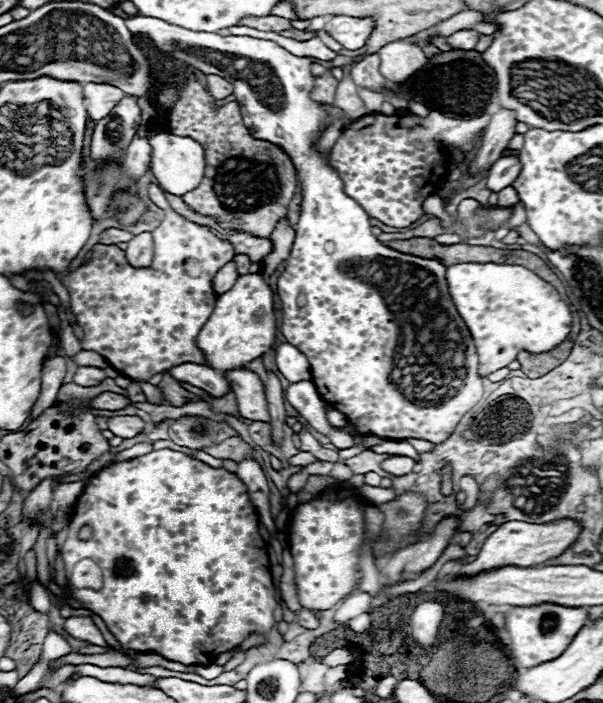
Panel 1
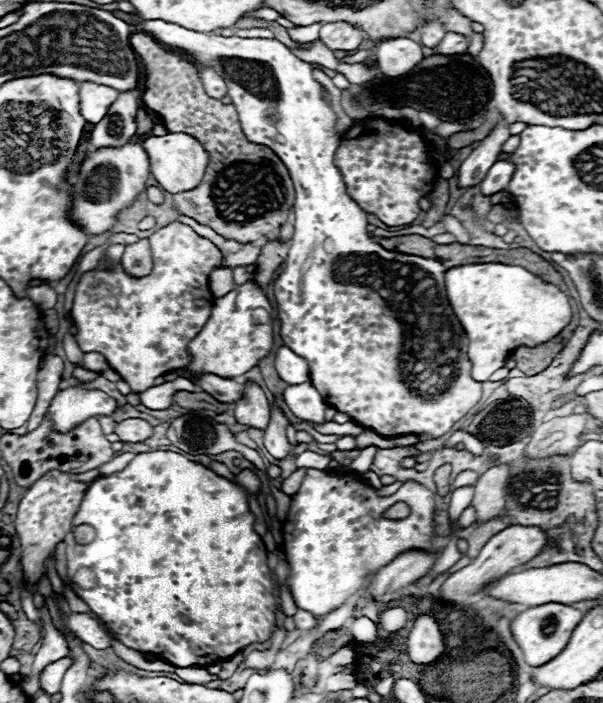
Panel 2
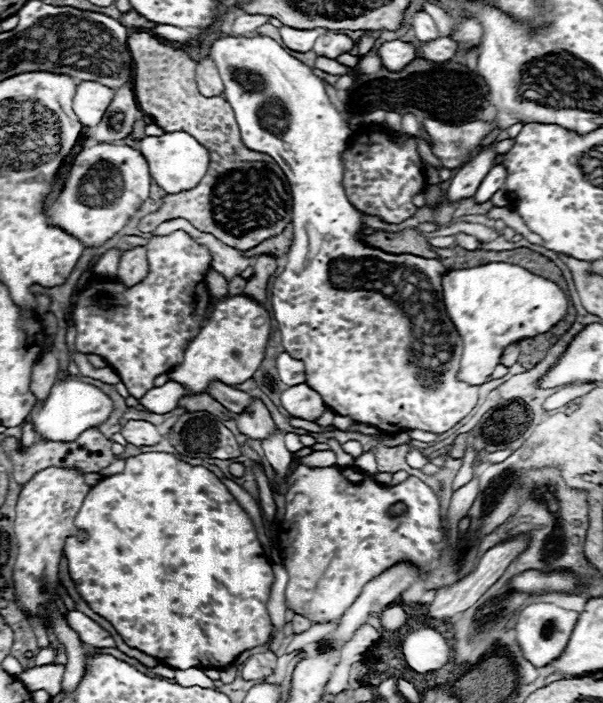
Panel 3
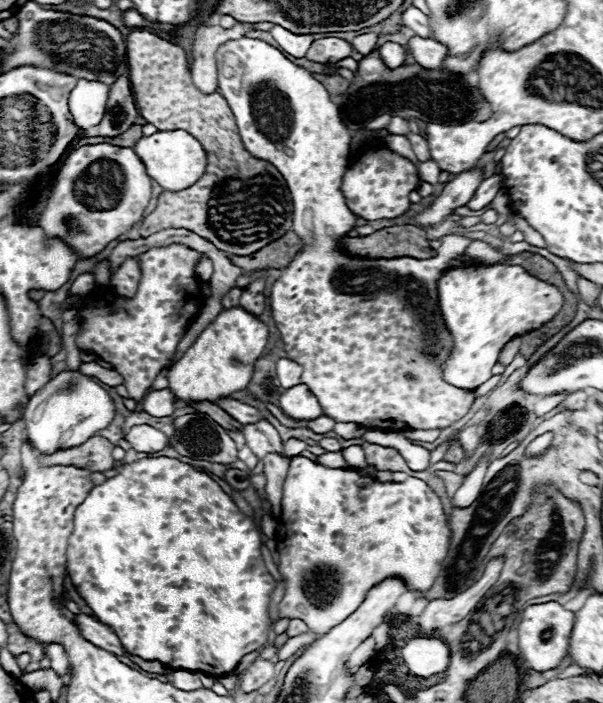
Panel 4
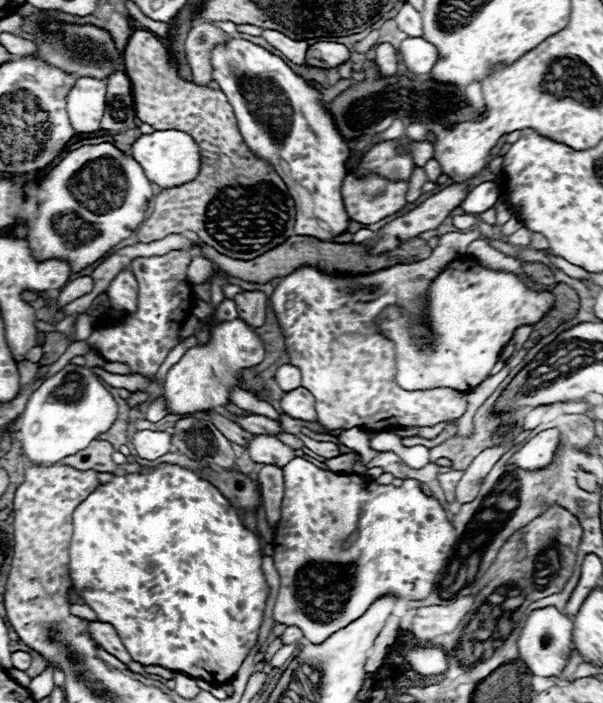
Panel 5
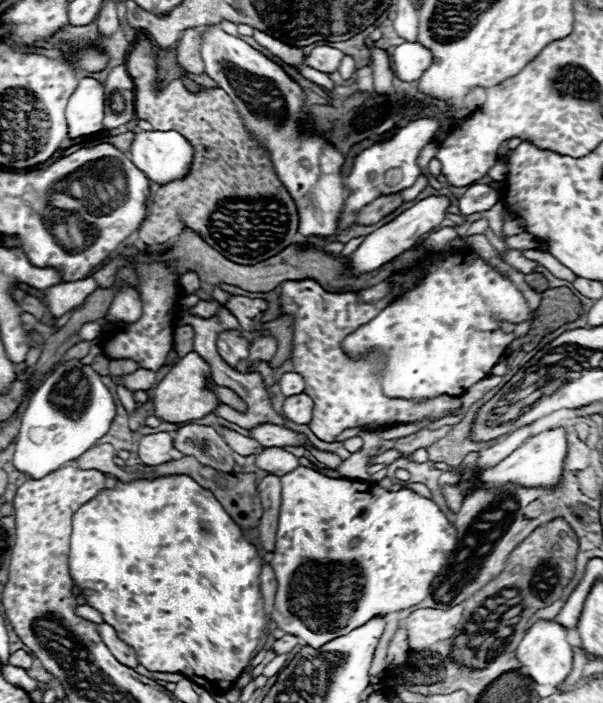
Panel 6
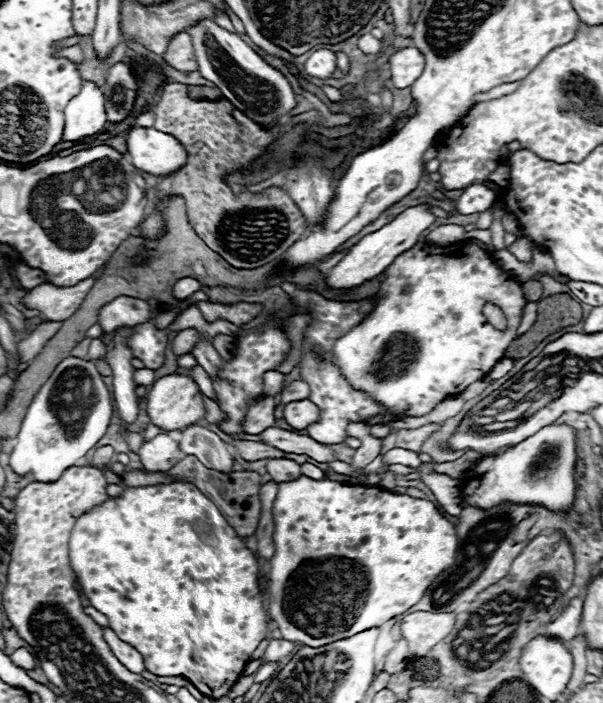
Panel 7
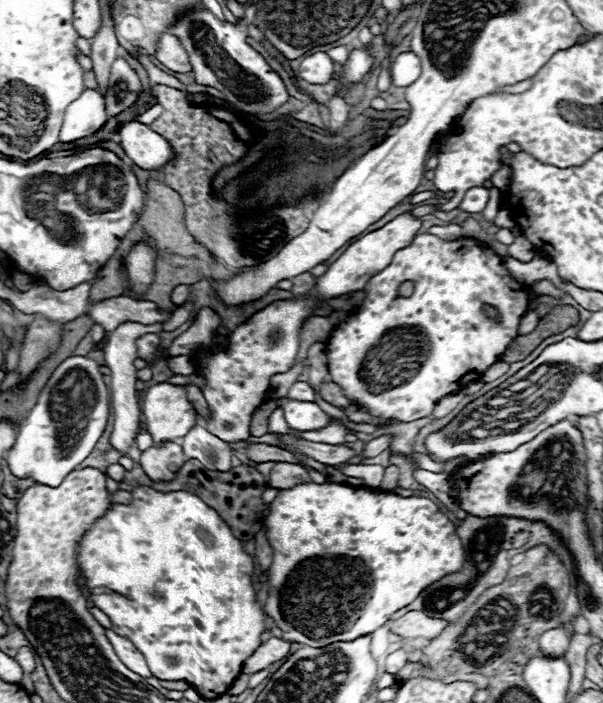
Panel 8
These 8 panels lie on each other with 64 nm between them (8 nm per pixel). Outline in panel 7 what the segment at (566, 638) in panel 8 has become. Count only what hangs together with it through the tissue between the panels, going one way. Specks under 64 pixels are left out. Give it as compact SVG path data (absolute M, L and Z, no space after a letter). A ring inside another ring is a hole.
M582 596L572 600L572 604L564 608L564 612L558 616L558 620L554 620L554 624L548 624L544 628L544 634L568 644L574 636L578 636L580 616L582 616Z

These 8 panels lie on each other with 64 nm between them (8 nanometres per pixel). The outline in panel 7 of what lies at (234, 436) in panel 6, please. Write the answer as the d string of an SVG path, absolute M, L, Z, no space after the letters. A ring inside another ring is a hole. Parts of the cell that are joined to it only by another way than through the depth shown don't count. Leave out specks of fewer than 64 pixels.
M234 440L234 448L236 452L248 460L248 462L254 462L254 460L264 460L264 458L284 458L286 452L270 446L270 444L262 444L262 442L248 442L248 440Z

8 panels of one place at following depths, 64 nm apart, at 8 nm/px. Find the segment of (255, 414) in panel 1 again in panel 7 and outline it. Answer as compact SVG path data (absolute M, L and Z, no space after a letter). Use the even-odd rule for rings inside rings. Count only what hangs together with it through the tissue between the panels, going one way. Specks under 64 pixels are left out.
M272 458L268 460L268 466L266 466L268 474L272 476L274 482L290 482L290 480L296 480L302 476L302 470L300 470L300 464L296 464L294 460L288 460L288 458Z

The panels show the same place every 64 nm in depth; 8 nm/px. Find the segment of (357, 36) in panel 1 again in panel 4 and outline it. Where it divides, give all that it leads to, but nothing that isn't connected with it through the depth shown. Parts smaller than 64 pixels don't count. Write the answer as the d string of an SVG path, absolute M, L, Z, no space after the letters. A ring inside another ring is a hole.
M322 38L312 42L306 58L318 64L336 64L338 60L348 58L352 52L352 46L346 40L340 38Z

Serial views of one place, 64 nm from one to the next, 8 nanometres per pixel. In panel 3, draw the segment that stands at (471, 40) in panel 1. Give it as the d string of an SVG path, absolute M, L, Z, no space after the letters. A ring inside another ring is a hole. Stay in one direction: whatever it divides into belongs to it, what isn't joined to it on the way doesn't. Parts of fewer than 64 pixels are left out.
M438 38L438 40L430 40L426 44L418 44L418 58L424 58L428 62L436 62L442 64L446 60L450 60L456 52L456 44L450 38Z

